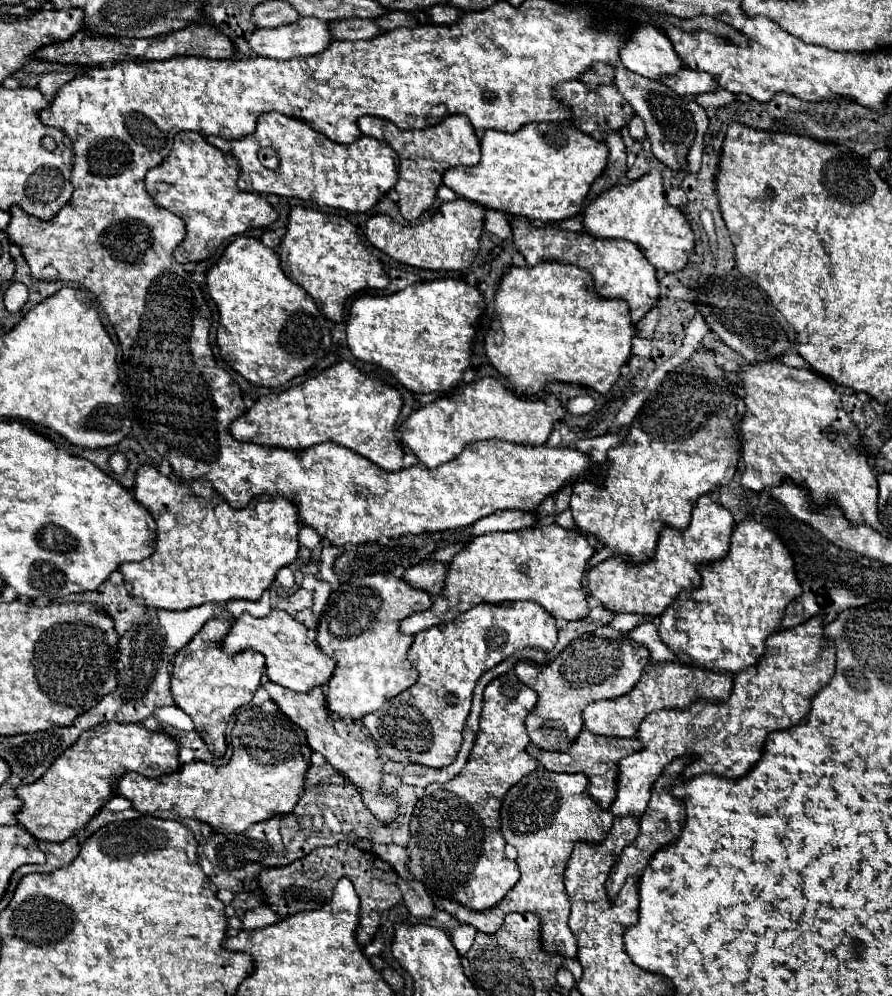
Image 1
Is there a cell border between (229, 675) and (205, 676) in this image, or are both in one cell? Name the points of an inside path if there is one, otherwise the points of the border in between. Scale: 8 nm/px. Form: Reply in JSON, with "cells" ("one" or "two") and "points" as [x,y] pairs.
{"cells":"one","points":[[217,682]]}

